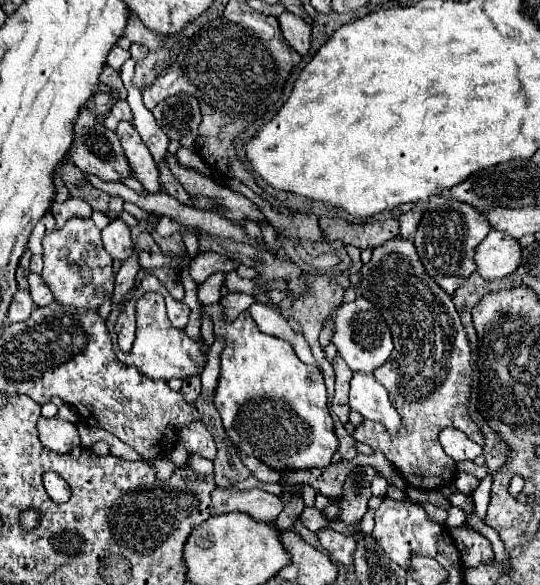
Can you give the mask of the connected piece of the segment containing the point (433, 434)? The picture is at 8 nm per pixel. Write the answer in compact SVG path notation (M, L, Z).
M396 236L388 240L386 244L378 246L372 252L370 262L362 266L360 274L362 274L360 278L362 296L368 298L380 310L380 314L384 316L392 332L394 350L386 364L388 370L382 370L382 368L374 370L374 378L390 392L390 400L402 416L402 428L398 436L390 436L388 430L379 422L363 420L356 428L354 438L368 444L374 450L384 452L386 458L394 464L394 468L402 472L402 478L408 482L408 486L414 486L414 488L418 486L422 490L434 490L438 486L448 484L456 474L456 462L450 456L446 456L438 440L438 434L442 428L454 426L462 430L474 442L482 444L482 434L478 432L478 426L470 420L466 412L466 402L470 396L470 374L472 374L470 346L468 346L466 330L460 324L460 316L454 308L452 298L426 274L422 262L418 260L416 246L410 238Z

